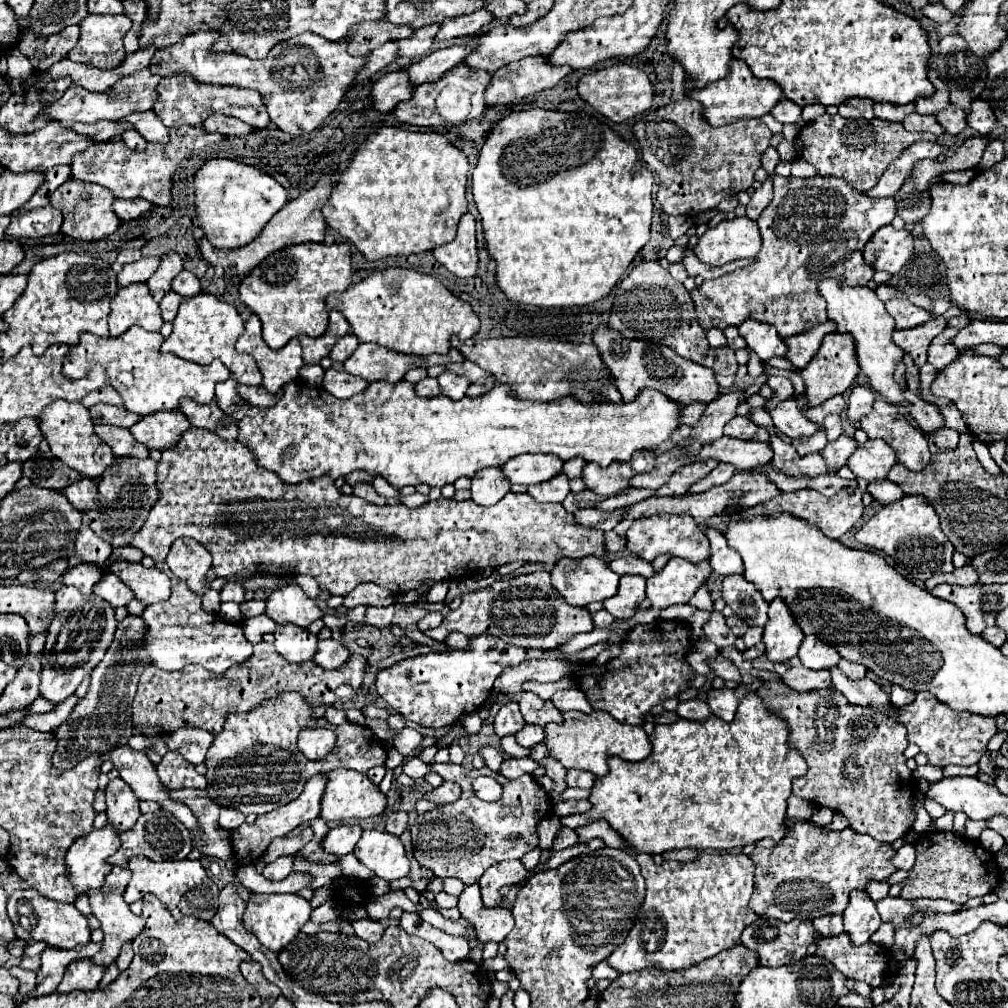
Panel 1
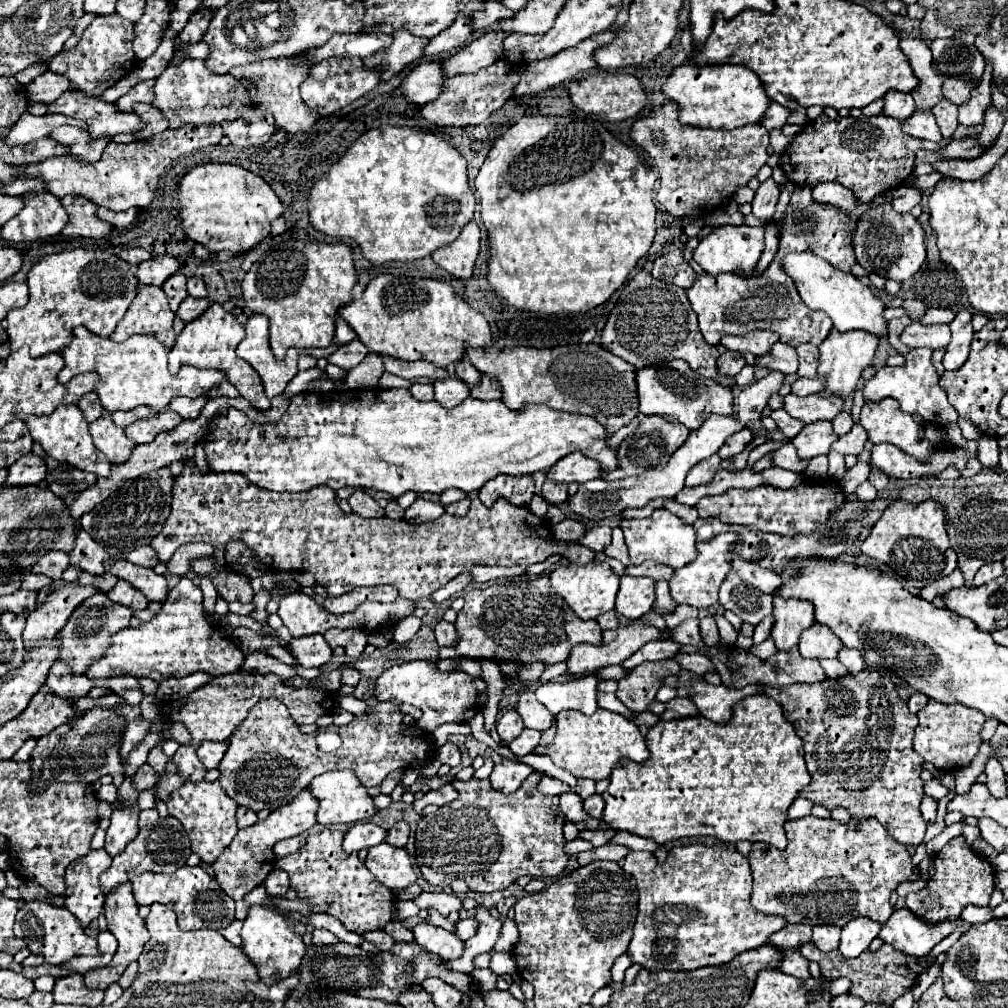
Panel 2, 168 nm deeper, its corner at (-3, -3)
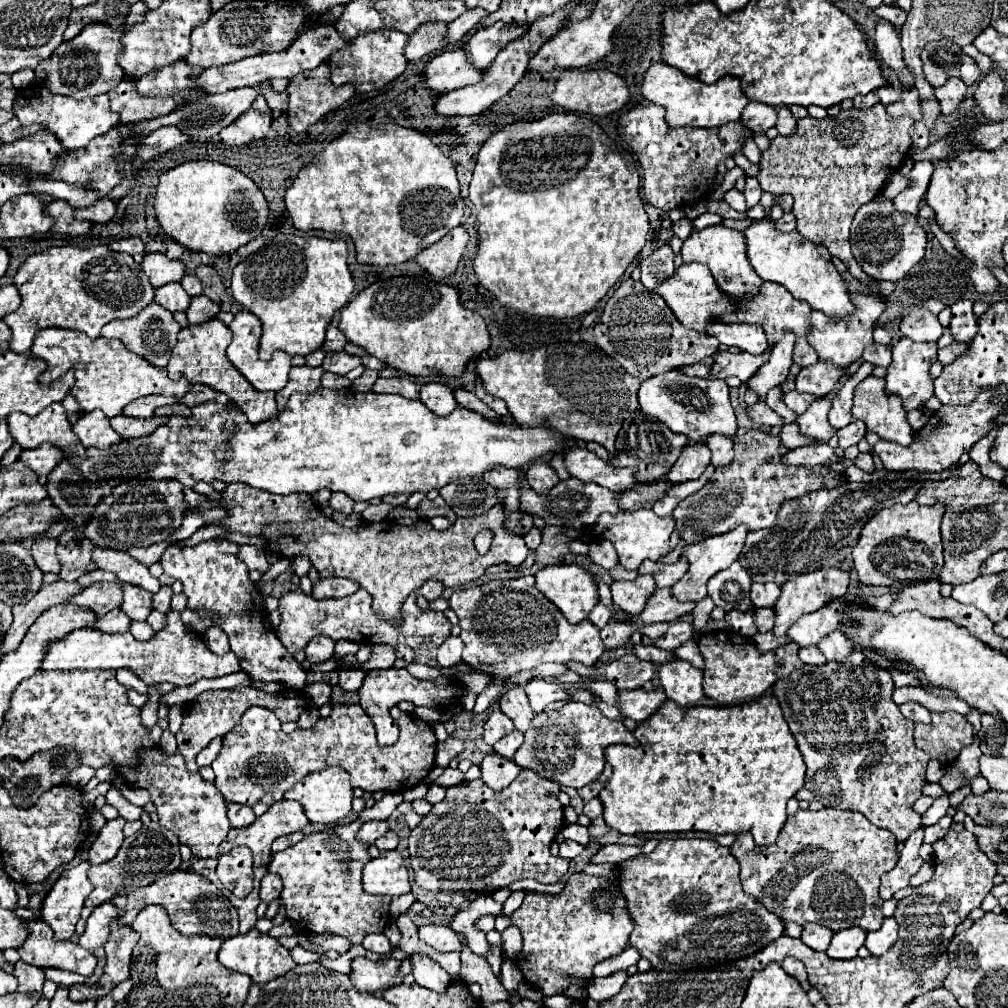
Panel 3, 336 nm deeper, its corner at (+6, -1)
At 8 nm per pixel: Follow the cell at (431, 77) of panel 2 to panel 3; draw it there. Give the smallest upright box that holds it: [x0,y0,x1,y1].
[424,48,482,94]

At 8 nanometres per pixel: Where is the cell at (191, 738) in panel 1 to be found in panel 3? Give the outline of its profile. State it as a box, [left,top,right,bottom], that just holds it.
[198,738,222,766]

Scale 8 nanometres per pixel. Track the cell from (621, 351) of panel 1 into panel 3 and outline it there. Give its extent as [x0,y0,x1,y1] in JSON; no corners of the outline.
[638,370,736,442]

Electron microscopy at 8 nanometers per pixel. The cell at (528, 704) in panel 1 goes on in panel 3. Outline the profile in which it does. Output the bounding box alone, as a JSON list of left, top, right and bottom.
[498,686,534,732]

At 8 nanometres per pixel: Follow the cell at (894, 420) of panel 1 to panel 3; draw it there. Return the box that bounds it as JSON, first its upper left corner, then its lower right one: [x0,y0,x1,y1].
[854,376,912,446]

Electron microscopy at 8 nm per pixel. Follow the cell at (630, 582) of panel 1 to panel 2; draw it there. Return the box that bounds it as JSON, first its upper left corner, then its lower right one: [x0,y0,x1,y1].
[617,576,655,620]

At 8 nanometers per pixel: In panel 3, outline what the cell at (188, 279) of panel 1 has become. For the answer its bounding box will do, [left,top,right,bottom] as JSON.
[180,276,202,296]

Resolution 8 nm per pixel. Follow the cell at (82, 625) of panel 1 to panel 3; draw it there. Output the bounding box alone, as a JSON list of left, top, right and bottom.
[92,608,132,632]

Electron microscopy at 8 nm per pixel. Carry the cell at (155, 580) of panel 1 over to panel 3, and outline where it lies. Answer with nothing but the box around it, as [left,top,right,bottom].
[92,548,160,594]

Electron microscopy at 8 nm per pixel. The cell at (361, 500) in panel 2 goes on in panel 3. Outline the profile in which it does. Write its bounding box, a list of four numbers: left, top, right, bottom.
[328,494,354,514]

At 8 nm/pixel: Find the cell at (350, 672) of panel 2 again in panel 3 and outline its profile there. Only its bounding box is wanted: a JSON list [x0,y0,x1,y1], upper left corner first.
[340,670,364,692]

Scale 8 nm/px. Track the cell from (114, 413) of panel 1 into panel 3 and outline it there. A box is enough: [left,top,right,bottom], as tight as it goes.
[124,396,170,418]

